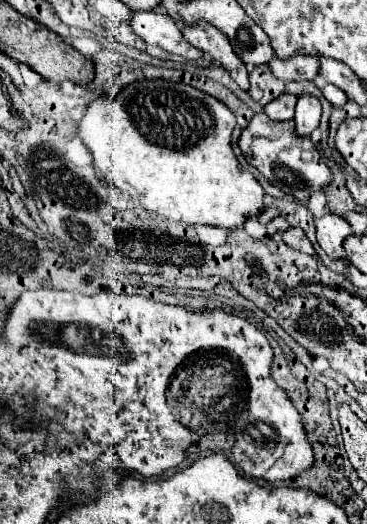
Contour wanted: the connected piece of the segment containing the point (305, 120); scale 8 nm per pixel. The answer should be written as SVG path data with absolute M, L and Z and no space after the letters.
M303 94L297 102L297 108L295 108L297 134L309 136L319 126L319 118L321 118L321 102L311 94Z

